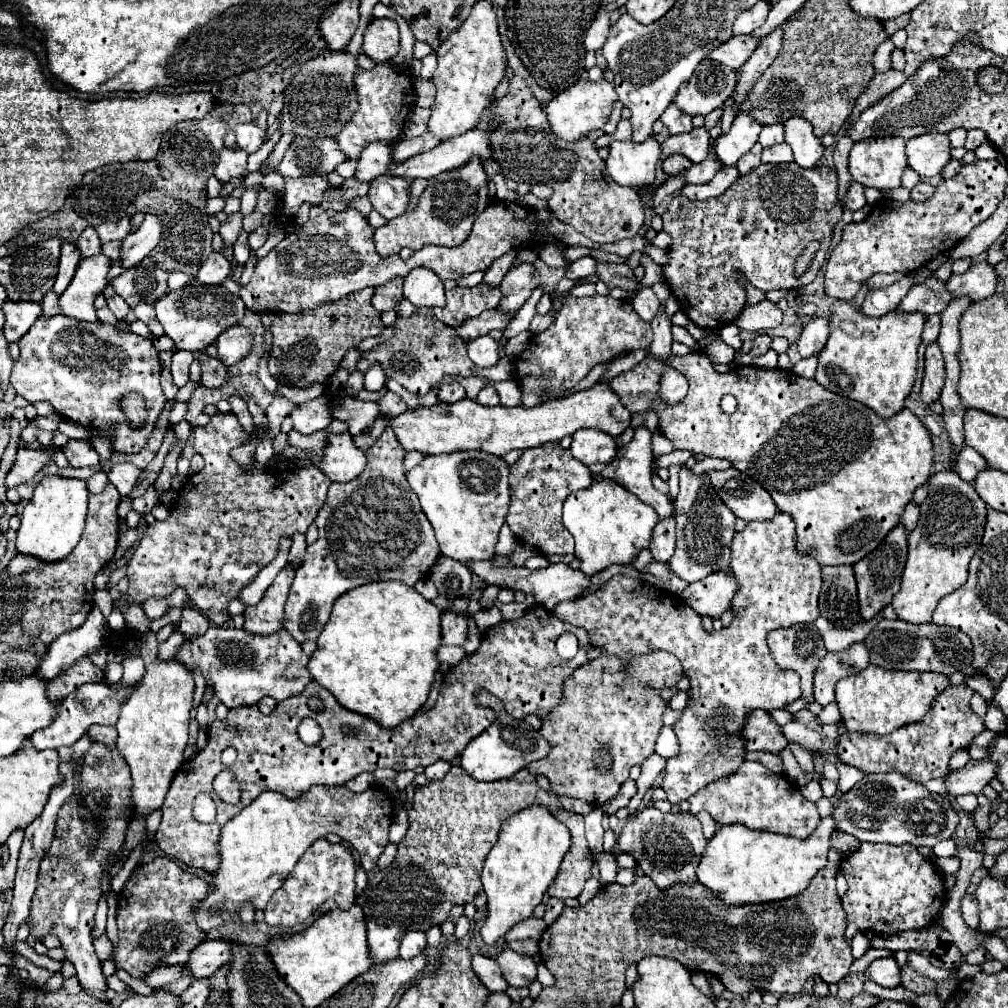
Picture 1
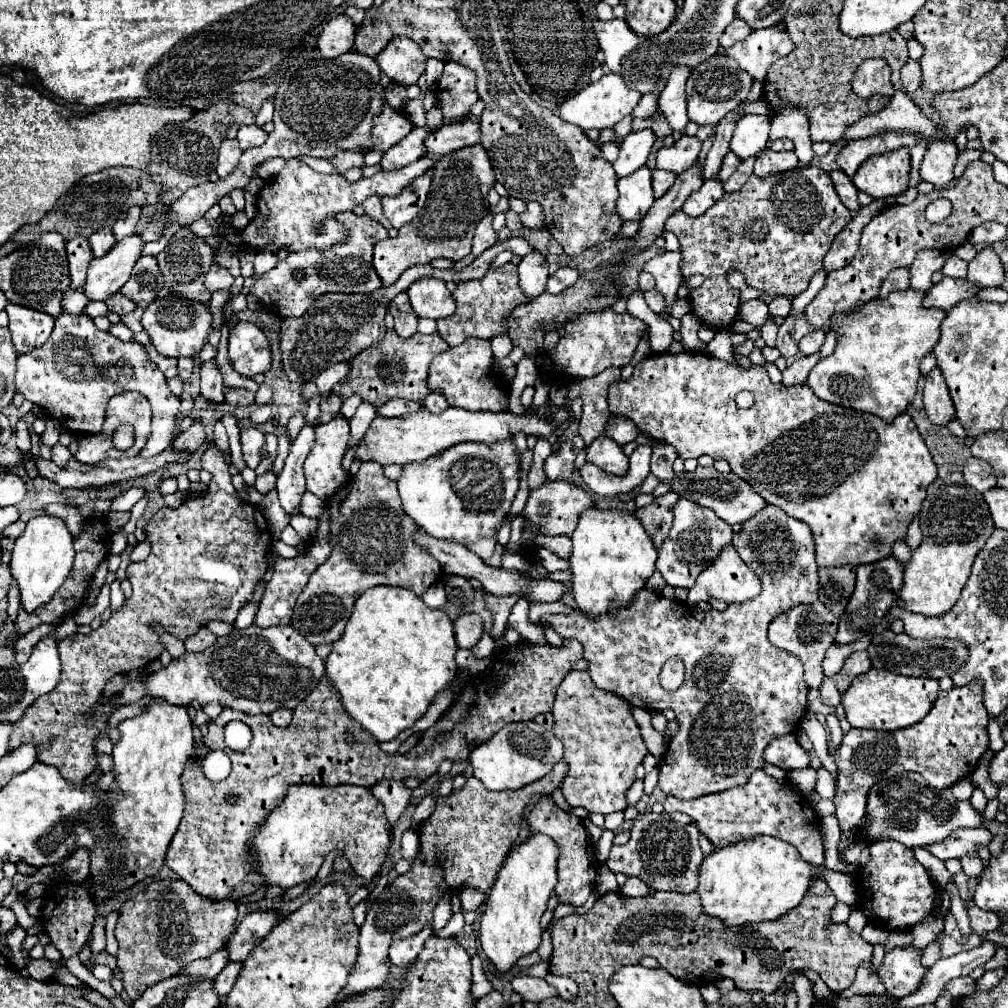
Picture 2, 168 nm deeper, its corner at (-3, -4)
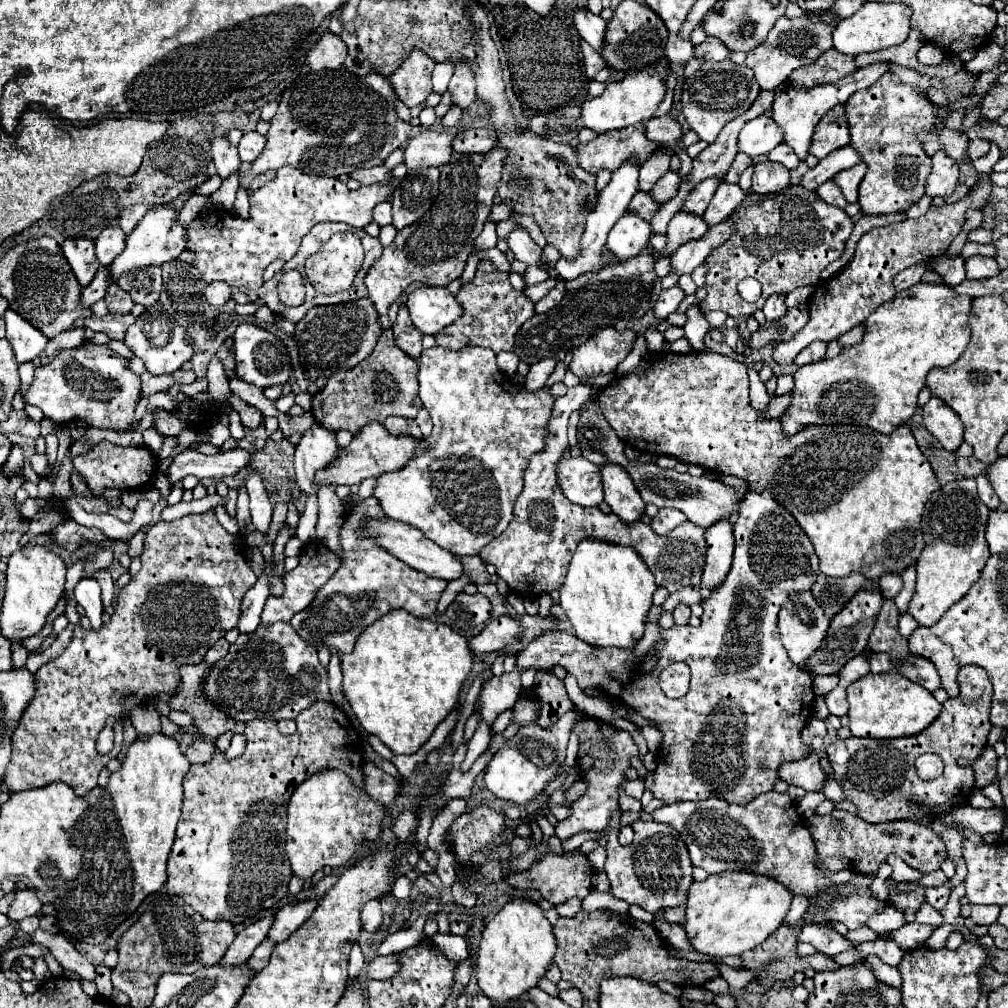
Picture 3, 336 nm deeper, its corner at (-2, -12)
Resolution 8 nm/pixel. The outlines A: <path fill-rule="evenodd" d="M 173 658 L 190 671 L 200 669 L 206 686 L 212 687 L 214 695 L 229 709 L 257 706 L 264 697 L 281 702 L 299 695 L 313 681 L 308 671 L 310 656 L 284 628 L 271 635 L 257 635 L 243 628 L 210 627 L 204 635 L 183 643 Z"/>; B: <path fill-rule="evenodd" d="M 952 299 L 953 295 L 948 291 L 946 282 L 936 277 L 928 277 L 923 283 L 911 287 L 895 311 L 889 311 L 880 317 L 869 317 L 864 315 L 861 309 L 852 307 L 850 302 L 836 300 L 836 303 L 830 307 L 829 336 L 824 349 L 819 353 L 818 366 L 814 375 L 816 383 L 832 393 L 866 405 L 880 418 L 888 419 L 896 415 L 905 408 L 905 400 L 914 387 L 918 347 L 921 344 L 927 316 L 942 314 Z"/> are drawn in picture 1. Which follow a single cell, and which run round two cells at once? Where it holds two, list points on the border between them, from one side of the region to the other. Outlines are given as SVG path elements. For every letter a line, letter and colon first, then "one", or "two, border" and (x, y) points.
A: one
B: two, border (897, 309), (905, 312), (920, 311), (926, 316)

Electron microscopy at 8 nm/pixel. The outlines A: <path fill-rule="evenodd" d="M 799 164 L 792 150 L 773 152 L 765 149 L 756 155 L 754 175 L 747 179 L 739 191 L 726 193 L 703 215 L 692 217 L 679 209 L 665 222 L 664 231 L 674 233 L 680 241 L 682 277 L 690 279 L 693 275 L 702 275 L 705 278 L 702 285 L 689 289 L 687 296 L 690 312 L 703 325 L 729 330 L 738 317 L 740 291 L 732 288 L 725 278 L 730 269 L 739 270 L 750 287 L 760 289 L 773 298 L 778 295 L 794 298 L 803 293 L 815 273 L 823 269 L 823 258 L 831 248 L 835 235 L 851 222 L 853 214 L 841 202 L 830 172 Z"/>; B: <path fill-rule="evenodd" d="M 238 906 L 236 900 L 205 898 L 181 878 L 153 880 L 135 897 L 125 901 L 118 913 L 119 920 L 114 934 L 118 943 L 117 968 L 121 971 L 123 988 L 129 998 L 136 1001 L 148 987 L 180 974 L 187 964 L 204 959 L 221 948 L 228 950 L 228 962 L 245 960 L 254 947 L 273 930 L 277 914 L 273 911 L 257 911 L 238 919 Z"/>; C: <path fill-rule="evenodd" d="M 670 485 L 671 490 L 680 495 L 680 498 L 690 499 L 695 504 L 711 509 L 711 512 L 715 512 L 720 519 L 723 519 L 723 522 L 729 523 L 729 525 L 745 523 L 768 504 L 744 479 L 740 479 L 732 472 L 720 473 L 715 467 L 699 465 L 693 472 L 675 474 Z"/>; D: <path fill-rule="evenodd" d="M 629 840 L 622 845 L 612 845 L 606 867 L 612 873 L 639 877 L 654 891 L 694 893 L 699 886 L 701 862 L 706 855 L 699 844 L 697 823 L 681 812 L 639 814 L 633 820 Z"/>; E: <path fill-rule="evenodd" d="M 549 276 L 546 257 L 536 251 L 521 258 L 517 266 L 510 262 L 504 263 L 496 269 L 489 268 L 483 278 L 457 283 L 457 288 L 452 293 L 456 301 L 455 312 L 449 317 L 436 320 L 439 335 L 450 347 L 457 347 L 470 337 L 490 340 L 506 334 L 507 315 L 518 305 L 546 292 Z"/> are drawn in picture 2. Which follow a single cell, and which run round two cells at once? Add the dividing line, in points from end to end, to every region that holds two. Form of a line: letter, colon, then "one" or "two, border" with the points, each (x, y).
A: two, border (798, 166), (768, 176), (754, 174)
B: two, border (239, 919), (235, 923), (234, 931), (222, 945), (223, 947)
C: one
D: one
E: two, border (516, 266), (515, 270), (519, 289), (530, 299)

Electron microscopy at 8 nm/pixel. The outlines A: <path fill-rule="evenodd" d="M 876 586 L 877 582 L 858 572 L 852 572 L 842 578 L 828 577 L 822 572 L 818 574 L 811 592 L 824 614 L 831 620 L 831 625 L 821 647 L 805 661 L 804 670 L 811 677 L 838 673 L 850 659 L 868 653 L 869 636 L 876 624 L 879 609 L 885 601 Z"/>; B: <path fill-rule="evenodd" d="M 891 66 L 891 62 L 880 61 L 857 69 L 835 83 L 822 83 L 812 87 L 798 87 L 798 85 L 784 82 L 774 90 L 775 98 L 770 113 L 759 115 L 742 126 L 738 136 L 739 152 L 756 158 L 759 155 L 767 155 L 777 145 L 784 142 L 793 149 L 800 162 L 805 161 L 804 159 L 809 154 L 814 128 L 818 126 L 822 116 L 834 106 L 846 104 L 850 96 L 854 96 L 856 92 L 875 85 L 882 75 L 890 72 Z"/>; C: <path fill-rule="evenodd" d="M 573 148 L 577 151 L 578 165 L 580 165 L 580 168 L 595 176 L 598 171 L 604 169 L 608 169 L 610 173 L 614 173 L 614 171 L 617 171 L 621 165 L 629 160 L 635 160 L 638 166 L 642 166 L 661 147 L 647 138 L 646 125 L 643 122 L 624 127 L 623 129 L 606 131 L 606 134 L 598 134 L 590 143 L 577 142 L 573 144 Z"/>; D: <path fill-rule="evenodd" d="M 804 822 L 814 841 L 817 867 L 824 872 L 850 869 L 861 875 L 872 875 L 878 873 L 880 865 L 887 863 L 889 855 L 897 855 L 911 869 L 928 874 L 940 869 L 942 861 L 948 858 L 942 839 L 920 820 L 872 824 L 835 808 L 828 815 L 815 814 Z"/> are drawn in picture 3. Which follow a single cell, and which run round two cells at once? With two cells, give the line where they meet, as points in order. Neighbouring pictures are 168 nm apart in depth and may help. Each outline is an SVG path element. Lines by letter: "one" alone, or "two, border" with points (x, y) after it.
A: two, border (875, 587), (861, 589), (830, 619)
B: two, border (770, 113), (773, 120), (782, 130), (783, 141)
C: one
D: one

